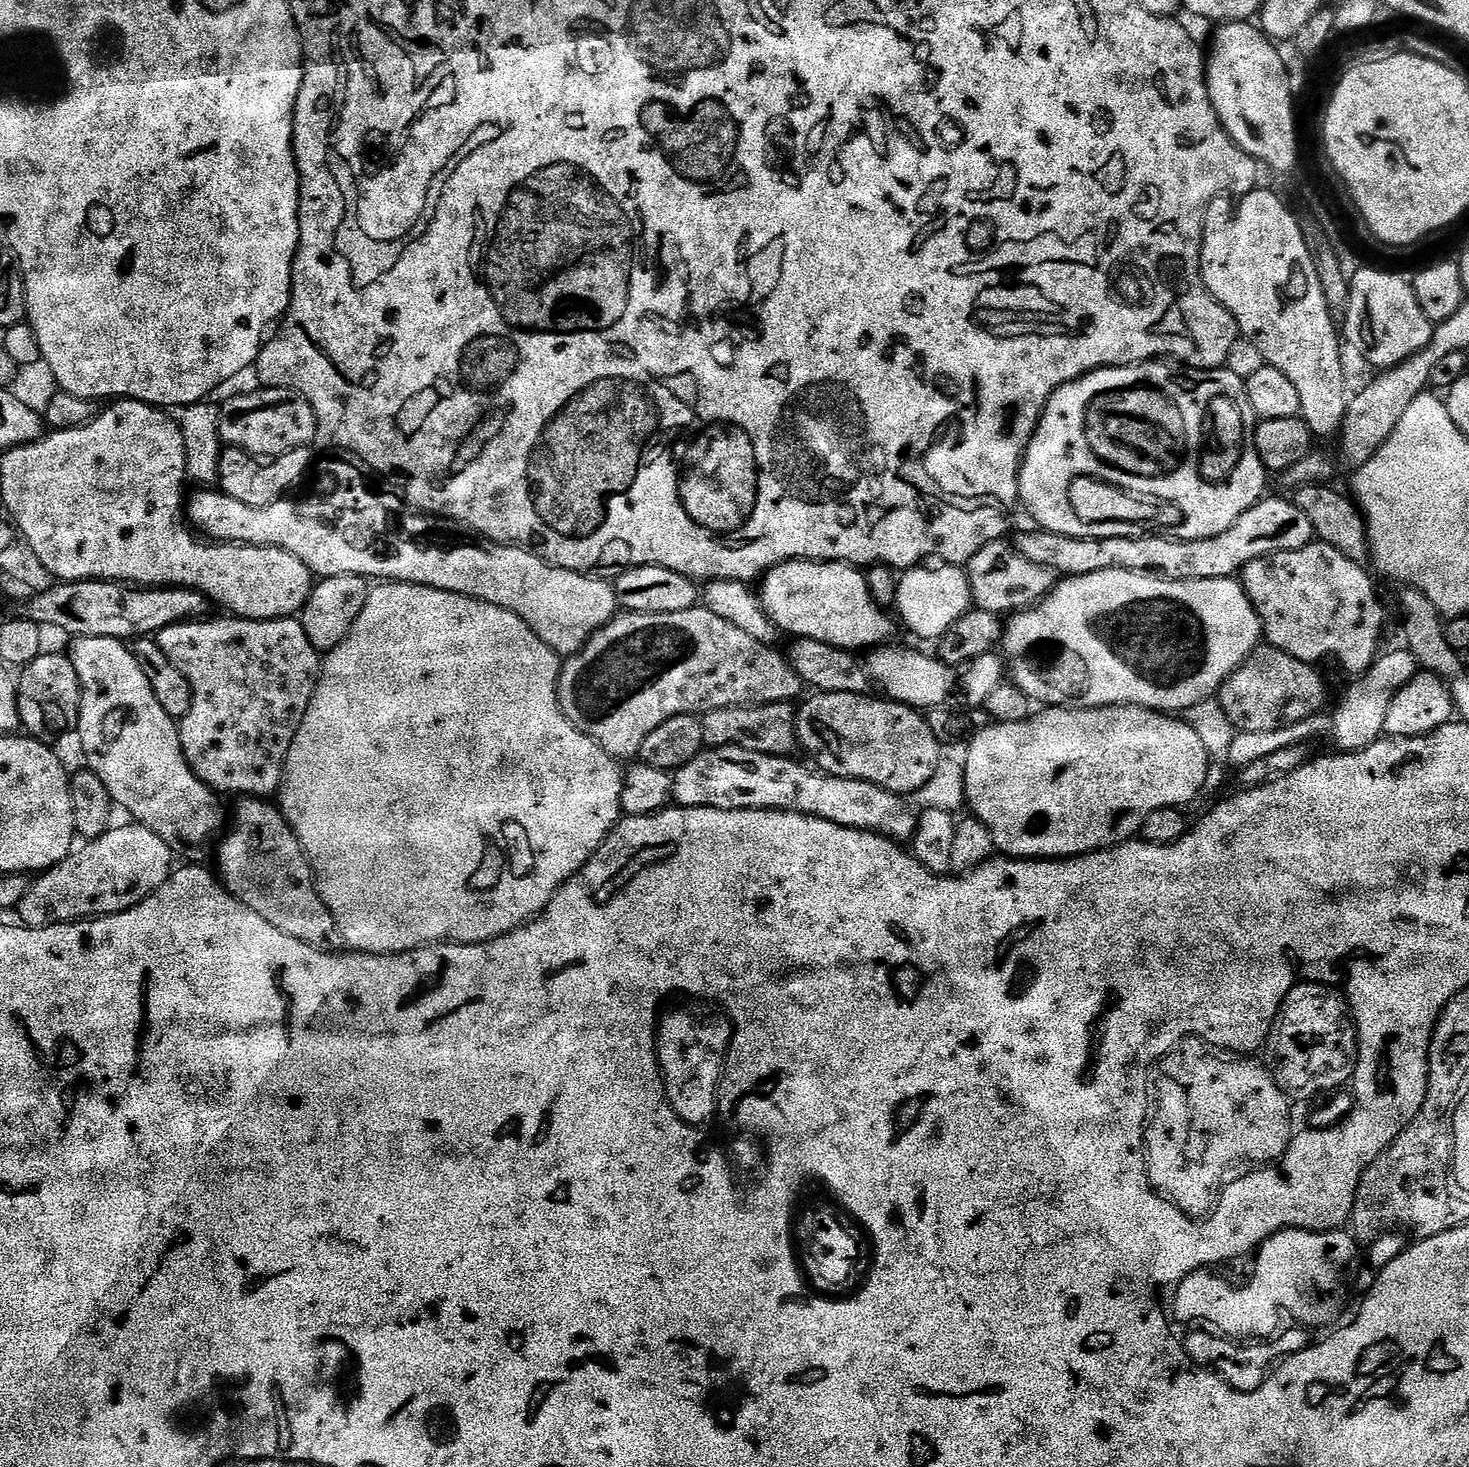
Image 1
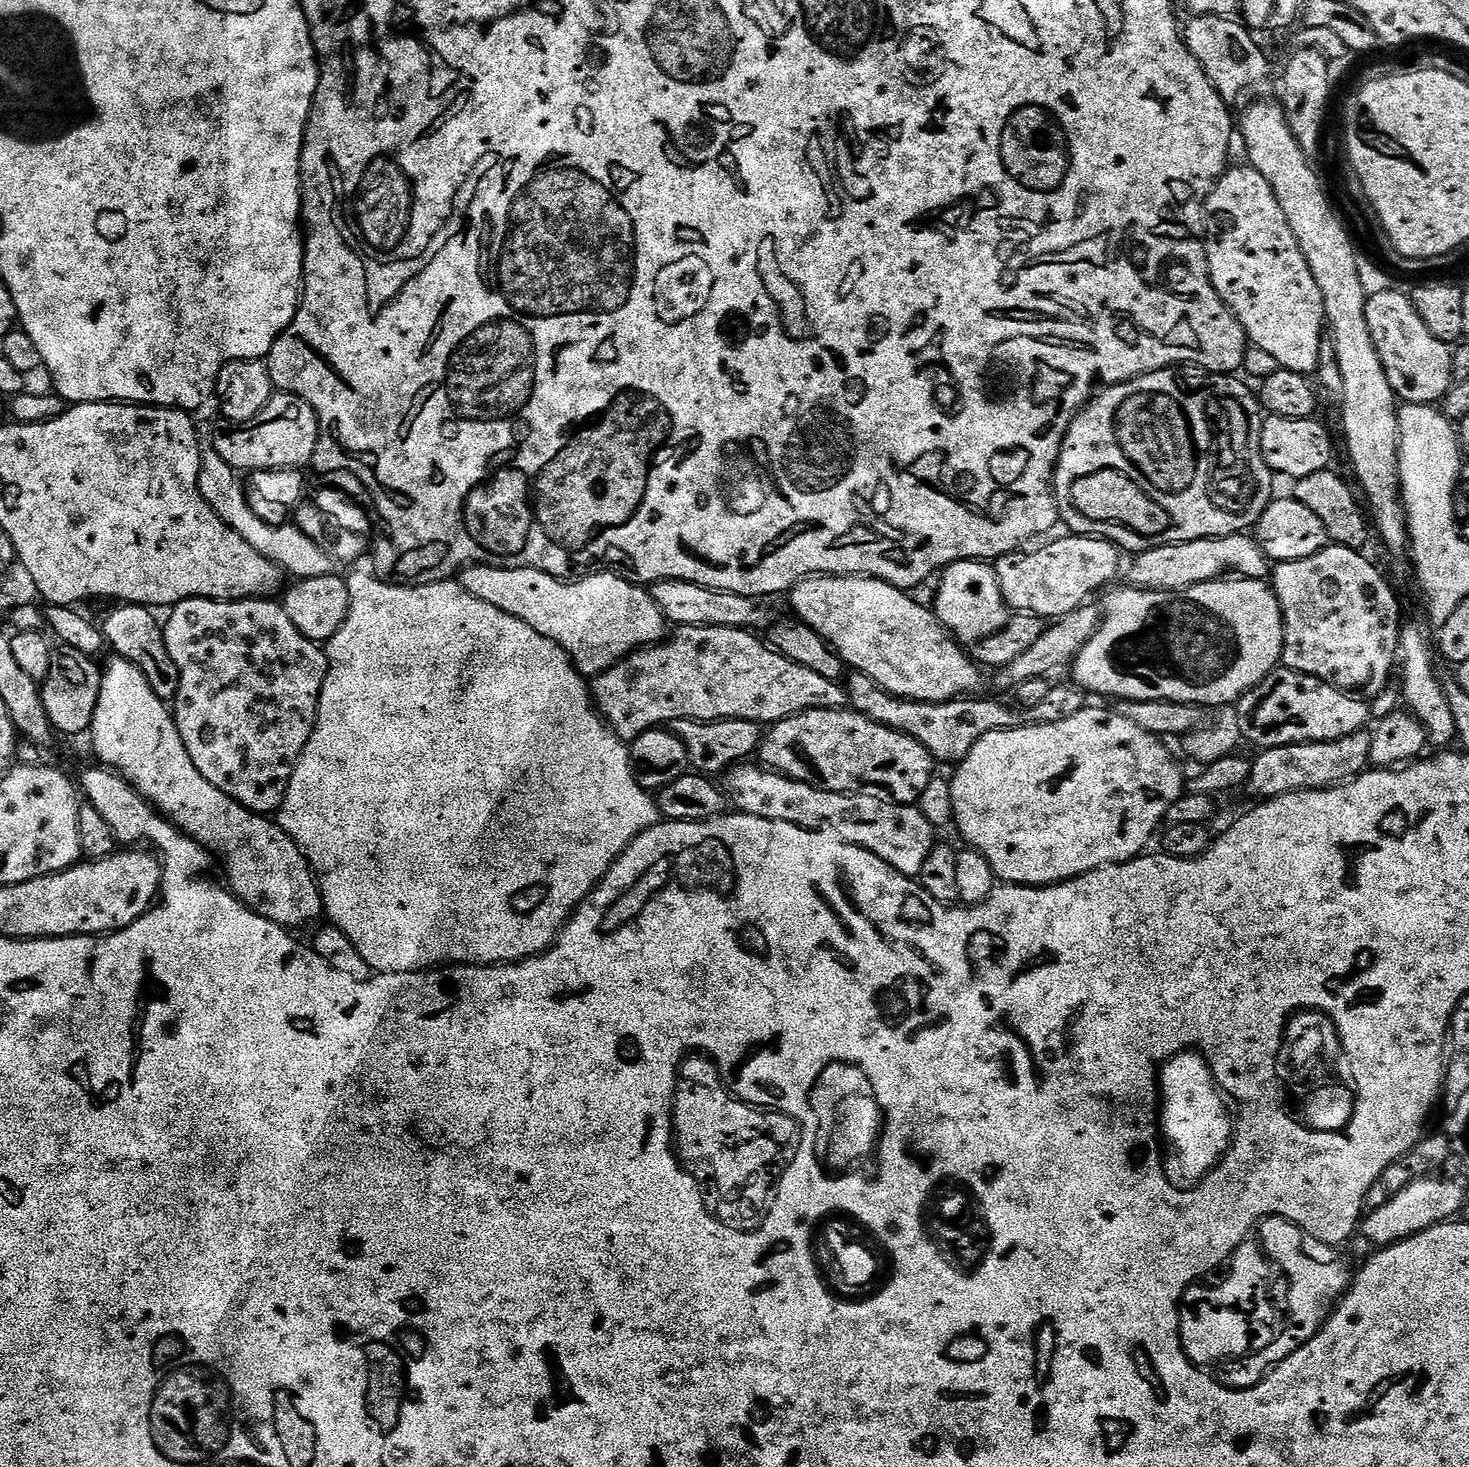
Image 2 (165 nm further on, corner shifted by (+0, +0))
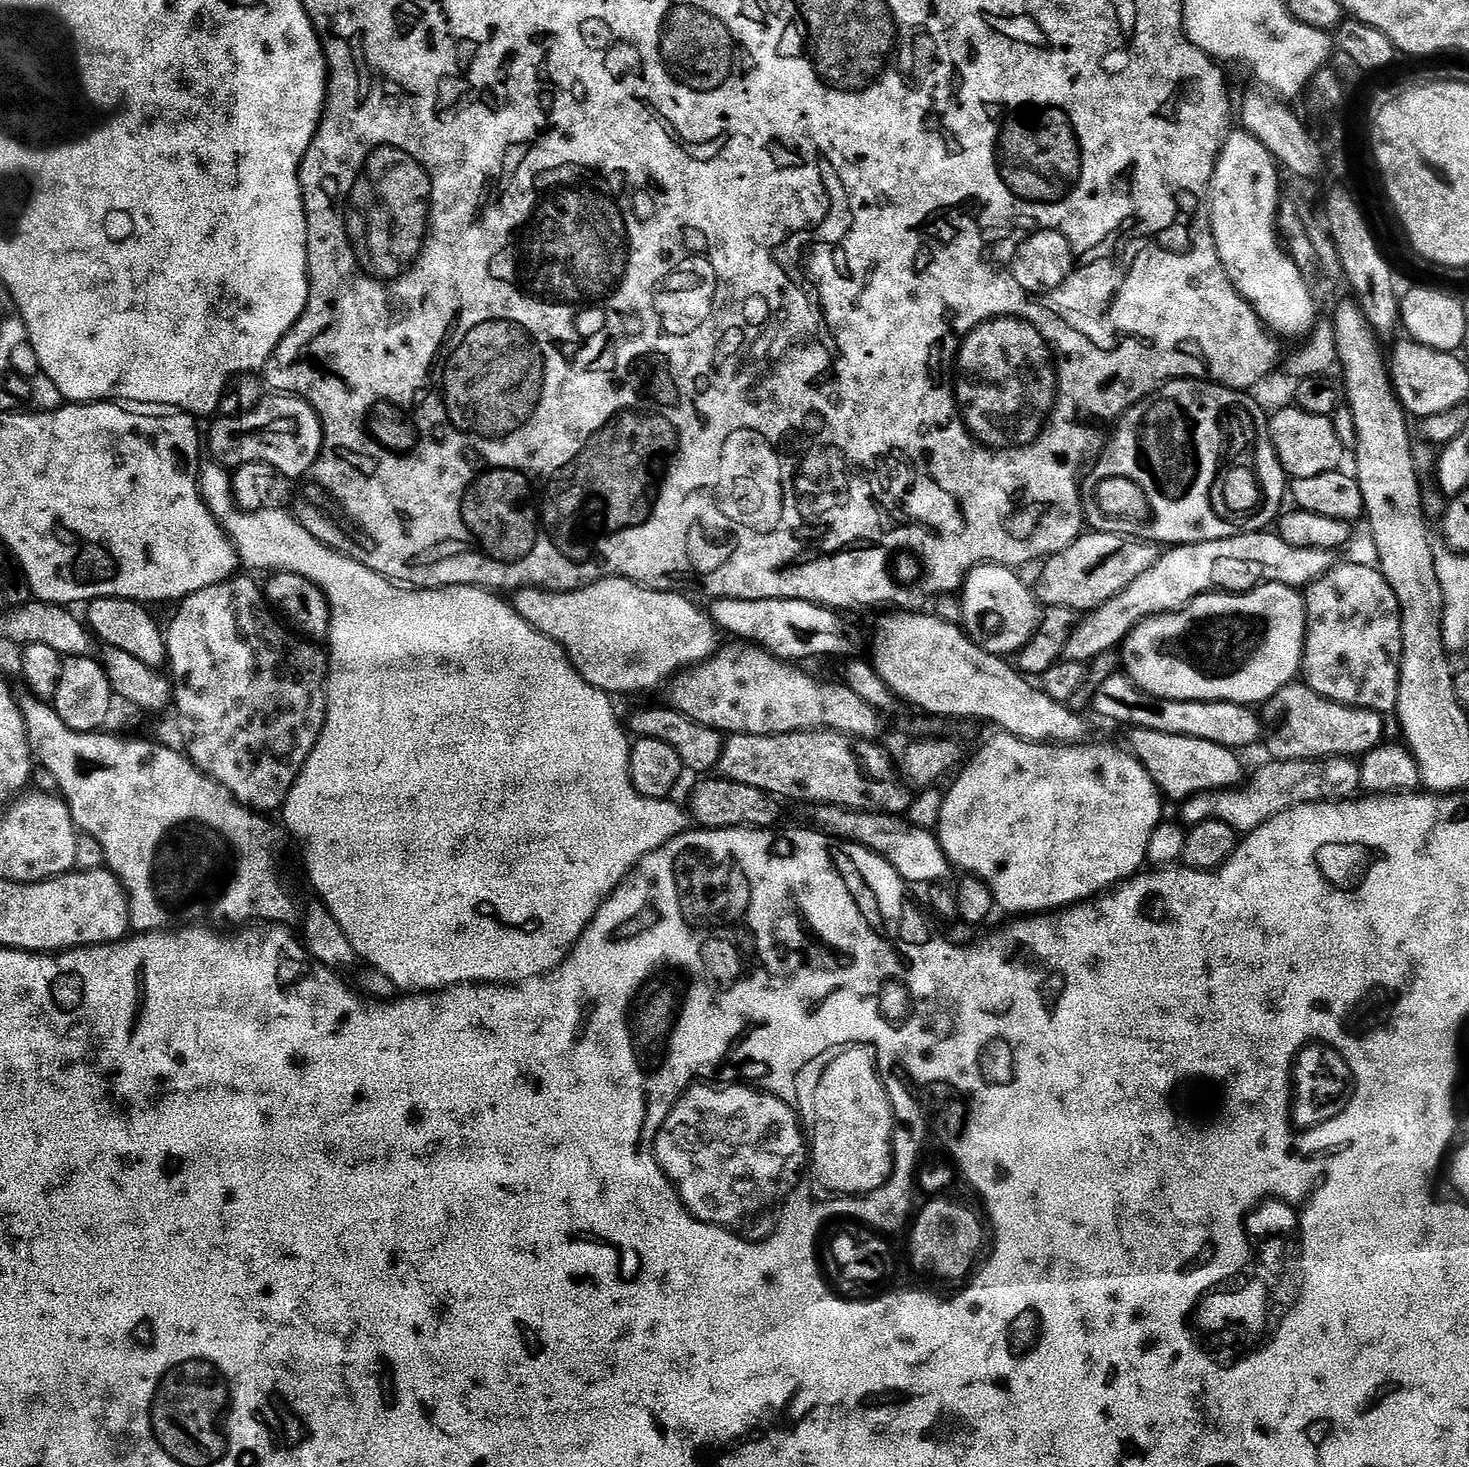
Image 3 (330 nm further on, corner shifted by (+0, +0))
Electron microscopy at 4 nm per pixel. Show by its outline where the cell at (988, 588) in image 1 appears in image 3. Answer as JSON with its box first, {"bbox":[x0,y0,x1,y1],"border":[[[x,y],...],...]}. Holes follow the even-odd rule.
{"bbox":[1034,530,1161,614],"border":[[[1107,530],[1090,532],[1080,535],[1073,544],[1066,546],[1066,550],[1043,561],[1040,581],[1034,584],[1041,605],[1066,606],[1078,614],[1091,614],[1098,606],[1110,602],[1114,594],[1122,594],[1134,578],[1146,574],[1160,557],[1161,549],[1155,543],[1134,540],[1131,536],[1115,536]]]}

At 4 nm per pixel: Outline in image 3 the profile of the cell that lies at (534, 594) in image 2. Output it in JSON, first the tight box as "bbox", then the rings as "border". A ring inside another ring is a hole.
{"bbox":[514,576,718,694],"border":[[[613,576],[577,592],[524,588],[515,593],[514,607],[531,628],[564,647],[587,684],[617,694],[652,692],[663,680],[671,681],[681,670],[700,666],[717,654],[718,629],[711,615],[687,599],[691,600],[679,592],[653,592]]]}

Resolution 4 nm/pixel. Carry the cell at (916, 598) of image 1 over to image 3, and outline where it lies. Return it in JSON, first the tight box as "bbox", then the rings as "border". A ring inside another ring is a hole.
{"bbox":[960,564,1042,658],"border":[[[979,564],[964,577],[962,589],[964,601],[960,604],[960,612],[964,615],[962,627],[971,636],[972,641],[979,648],[985,648],[990,654],[1005,658],[1011,657],[1011,652],[1012,655],[1020,653],[1028,645],[1032,636],[1035,635],[1036,629],[1040,626],[1042,615],[1042,605],[1037,600],[1035,591],[1029,585],[1027,588],[1012,572],[1015,571],[1003,564]]]}

